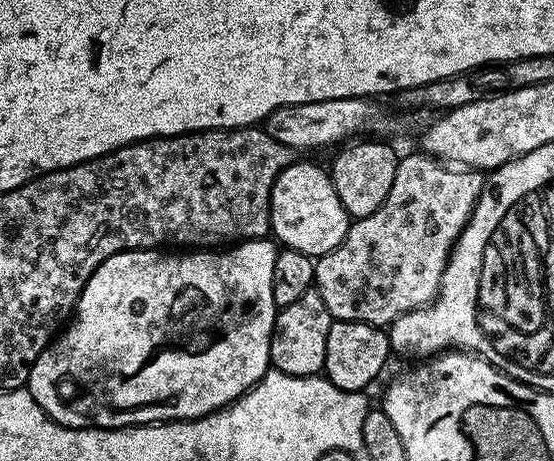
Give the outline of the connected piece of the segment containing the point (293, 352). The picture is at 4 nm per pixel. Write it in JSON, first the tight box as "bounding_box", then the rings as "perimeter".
{"bounding_box":[270,288,332,378],"perimeter":[[[312,288],[296,300],[296,304],[281,307],[274,315],[270,341],[270,365],[288,376],[313,378],[326,369],[328,328],[332,319],[317,288]]]}

